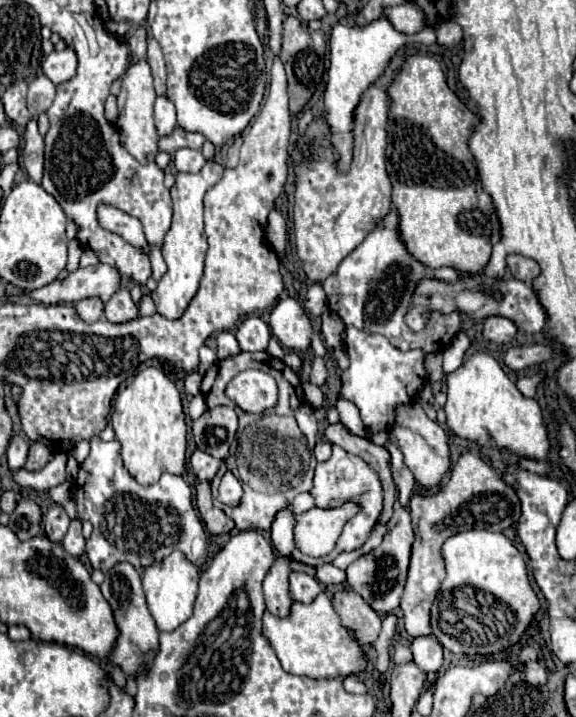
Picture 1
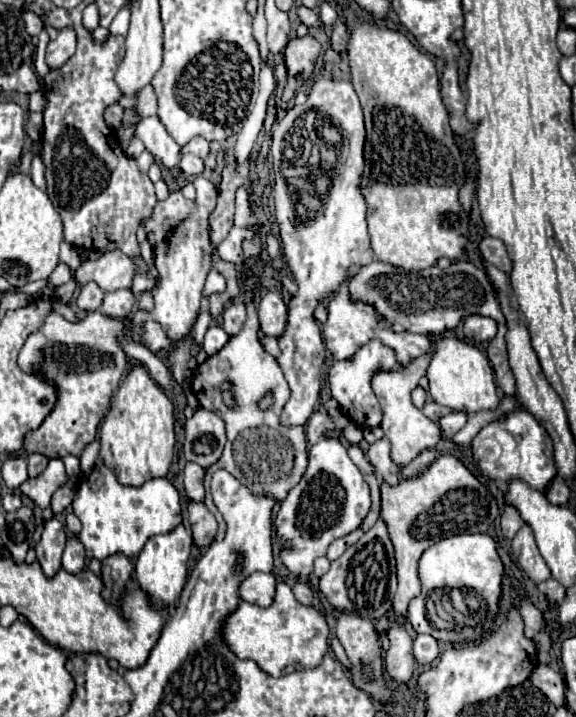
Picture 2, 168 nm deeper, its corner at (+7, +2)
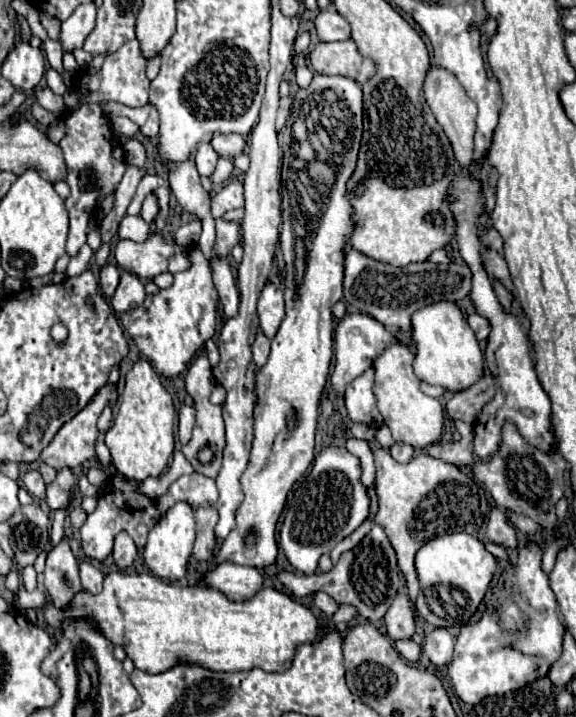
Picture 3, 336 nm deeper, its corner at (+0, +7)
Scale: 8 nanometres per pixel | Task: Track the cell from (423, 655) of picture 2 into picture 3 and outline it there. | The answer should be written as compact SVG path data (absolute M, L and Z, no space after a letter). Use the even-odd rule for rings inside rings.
M433 629L427 637L425 637L425 645L423 651L429 657L429 661L437 667L445 667L451 663L453 659L453 637L447 629Z

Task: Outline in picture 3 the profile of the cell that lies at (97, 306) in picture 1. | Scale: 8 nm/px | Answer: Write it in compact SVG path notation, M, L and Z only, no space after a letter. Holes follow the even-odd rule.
M109 263L105 267L101 267L101 273L99 273L99 287L101 287L101 293L109 299L115 289L119 285L119 267Z

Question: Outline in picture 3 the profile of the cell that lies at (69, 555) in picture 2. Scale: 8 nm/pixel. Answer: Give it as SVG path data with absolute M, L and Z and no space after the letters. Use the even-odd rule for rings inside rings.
M81 561L79 569L81 569L83 589L93 593L93 595L101 593L103 591L103 575L101 575L101 571L97 567L93 567L91 563L87 563L87 561Z

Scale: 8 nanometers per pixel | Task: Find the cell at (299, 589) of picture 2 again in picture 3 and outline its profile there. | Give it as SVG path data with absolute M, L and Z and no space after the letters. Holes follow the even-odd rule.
M323 591L315 593L315 605L317 605L325 615L333 615L333 613L339 609L339 605L335 603L335 599L331 599L331 597L325 595Z

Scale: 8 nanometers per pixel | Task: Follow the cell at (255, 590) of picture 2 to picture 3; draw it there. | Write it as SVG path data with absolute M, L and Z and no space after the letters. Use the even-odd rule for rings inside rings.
M221 563L219 567L207 571L201 579L207 587L221 591L233 601L251 599L263 585L263 575L255 567L243 567L235 563Z

